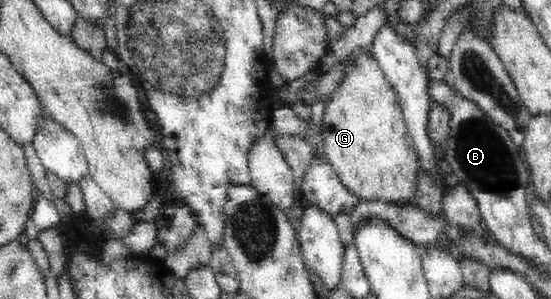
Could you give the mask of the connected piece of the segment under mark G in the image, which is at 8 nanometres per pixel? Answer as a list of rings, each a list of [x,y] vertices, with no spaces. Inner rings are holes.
[[[356,49],[355,54],[356,66],[328,95],[322,117],[326,158],[355,203],[379,200],[397,206],[413,204],[420,163],[398,102],[398,93],[375,57],[361,49]]]

